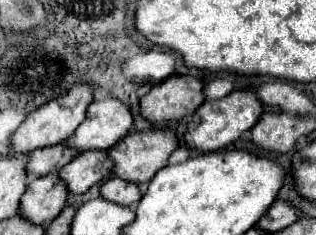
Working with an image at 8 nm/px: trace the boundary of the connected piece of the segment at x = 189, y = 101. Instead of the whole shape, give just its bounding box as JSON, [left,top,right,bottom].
[140,76,204,124]

